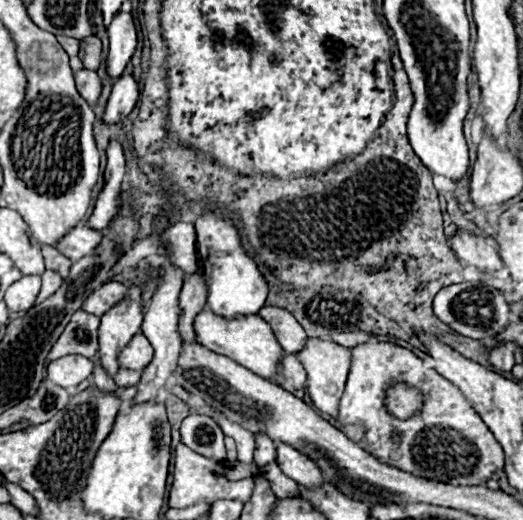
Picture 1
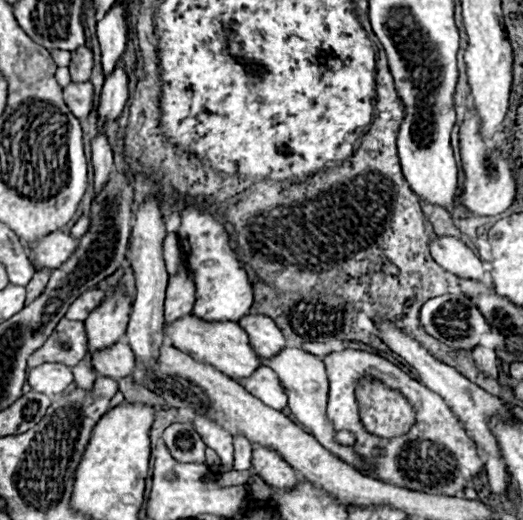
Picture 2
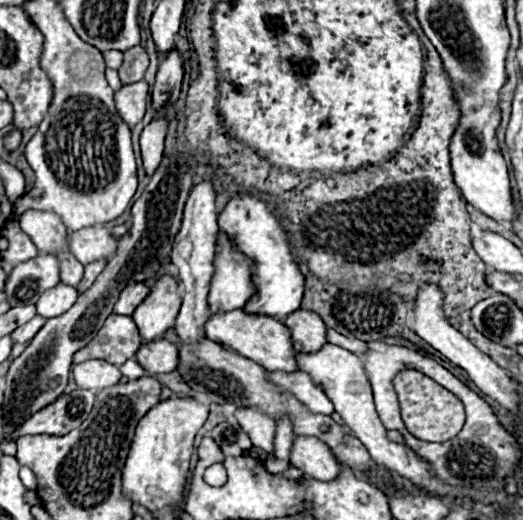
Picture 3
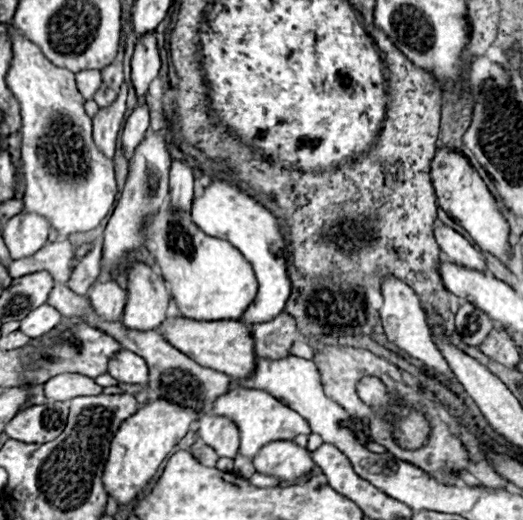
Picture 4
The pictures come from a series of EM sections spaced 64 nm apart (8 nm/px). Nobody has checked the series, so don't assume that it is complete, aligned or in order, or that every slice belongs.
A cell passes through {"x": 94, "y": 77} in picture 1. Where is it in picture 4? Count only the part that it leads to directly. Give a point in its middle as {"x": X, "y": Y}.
{"x": 106, "y": 126}

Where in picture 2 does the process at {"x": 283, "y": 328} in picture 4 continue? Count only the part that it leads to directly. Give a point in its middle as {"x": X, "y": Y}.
{"x": 265, "y": 337}

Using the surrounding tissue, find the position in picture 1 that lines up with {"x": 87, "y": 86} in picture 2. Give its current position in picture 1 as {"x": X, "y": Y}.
{"x": 100, "y": 77}

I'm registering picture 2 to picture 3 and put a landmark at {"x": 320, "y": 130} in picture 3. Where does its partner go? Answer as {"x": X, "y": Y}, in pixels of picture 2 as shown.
{"x": 270, "y": 129}

